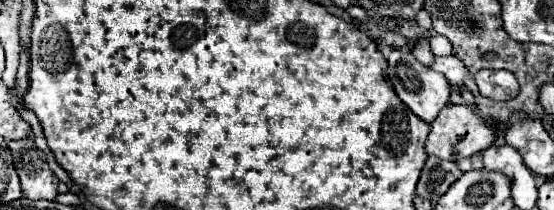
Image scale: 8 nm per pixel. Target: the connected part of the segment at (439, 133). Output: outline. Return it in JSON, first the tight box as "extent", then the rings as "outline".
{"extent":[426,104,496,160],"outline":[[[448,104],[446,108],[442,108],[442,112],[438,114],[438,120],[434,120],[430,136],[426,140],[426,152],[444,160],[460,160],[478,152],[488,150],[496,140],[496,132],[482,120],[480,114],[476,114],[472,108],[468,106],[456,106],[456,104]]]}

